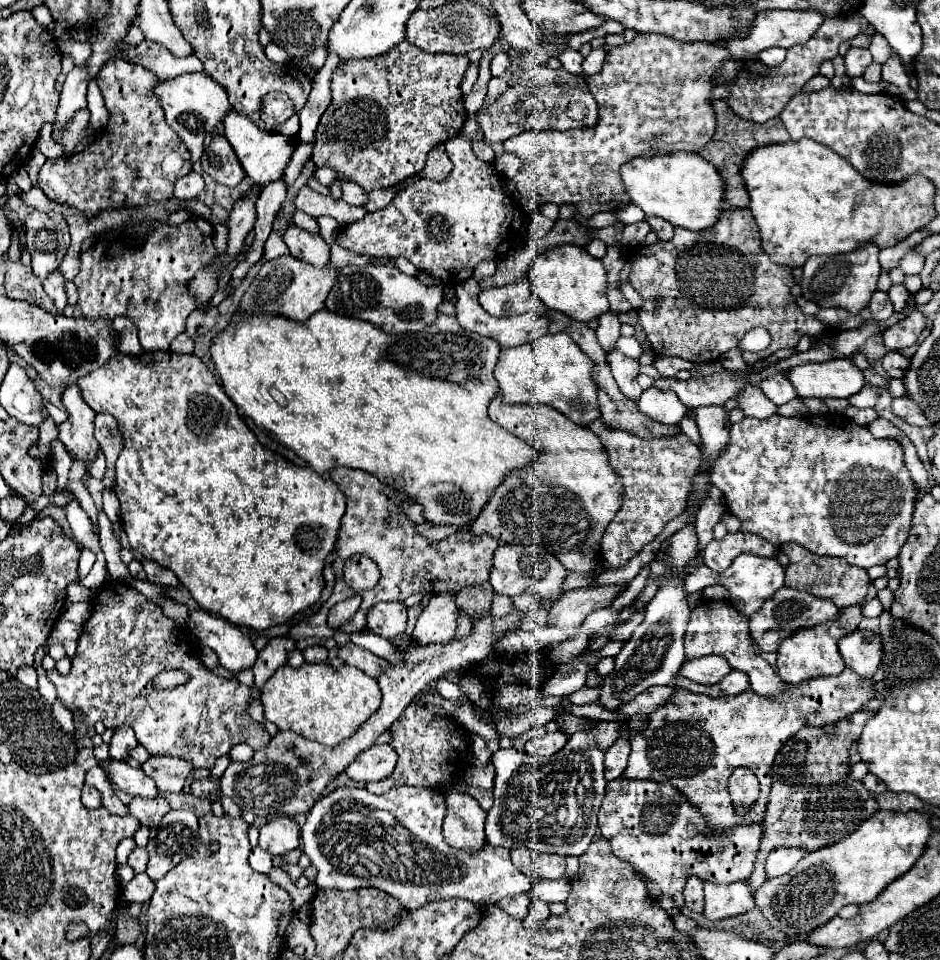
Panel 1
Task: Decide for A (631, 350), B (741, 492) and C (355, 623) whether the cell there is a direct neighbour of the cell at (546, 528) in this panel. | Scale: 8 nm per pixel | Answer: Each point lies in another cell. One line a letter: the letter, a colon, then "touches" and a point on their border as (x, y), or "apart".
A: apart
B: apart
C: touches (485, 534)

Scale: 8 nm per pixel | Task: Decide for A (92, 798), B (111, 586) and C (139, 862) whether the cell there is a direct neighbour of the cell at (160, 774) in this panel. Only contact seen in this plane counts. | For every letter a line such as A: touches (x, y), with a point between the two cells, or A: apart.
A: apart
B: touches (177, 757)
C: apart

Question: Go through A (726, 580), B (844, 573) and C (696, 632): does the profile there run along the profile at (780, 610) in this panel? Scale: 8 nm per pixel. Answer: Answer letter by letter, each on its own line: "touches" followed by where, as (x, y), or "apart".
A: touches (766, 601)
B: touches (814, 595)
C: touches (749, 627)

